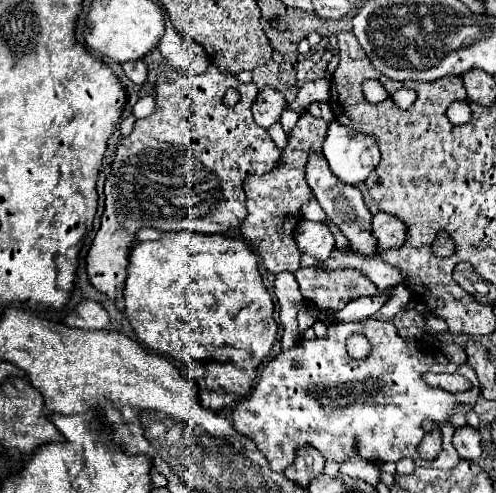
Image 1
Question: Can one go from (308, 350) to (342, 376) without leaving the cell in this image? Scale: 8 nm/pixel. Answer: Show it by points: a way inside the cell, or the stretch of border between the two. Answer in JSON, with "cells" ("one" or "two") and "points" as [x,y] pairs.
{"cells":"one","points":[[323,360],[335,373]]}

